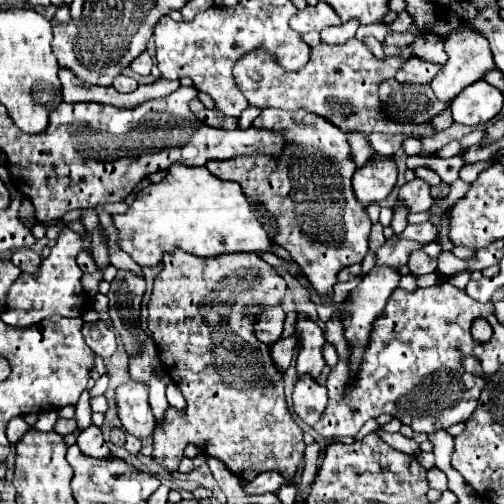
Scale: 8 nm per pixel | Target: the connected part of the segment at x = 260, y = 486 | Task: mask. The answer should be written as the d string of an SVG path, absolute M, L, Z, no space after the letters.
M271 471L271 473L259 475L259 477L253 479L253 481L247 481L247 483L243 485L243 491L249 493L249 495L255 495L255 493L267 493L267 491L277 493L279 487L285 485L285 483L287 483L287 481L285 481L279 473Z

